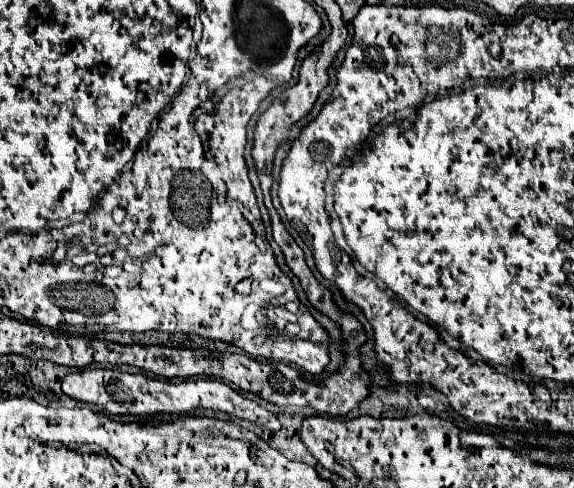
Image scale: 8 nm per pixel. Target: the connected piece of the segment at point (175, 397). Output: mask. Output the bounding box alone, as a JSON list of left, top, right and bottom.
[63,370,279,430]

